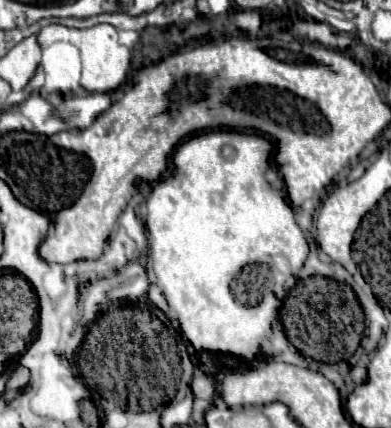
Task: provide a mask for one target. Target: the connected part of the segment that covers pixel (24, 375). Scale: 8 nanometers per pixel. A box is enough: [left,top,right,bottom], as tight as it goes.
[7,366,31,390]

